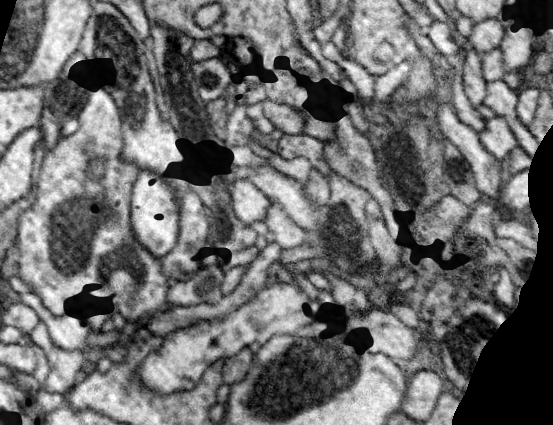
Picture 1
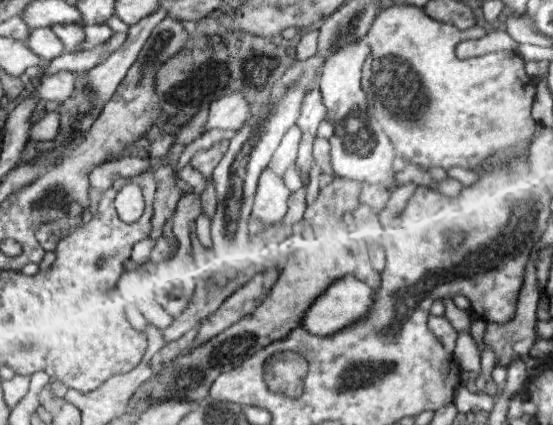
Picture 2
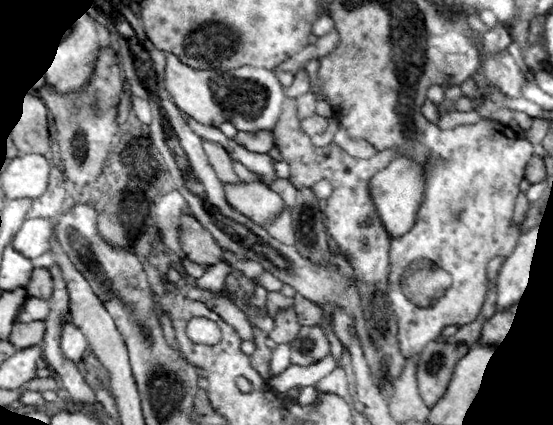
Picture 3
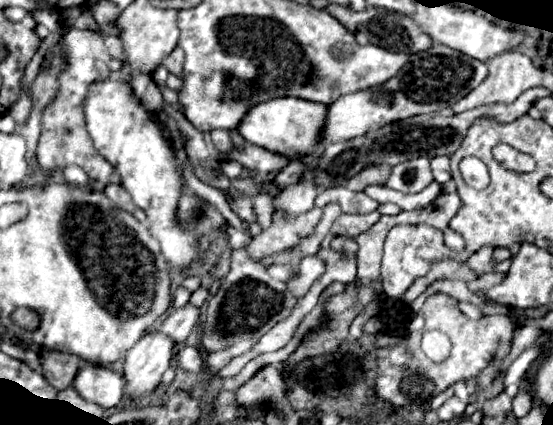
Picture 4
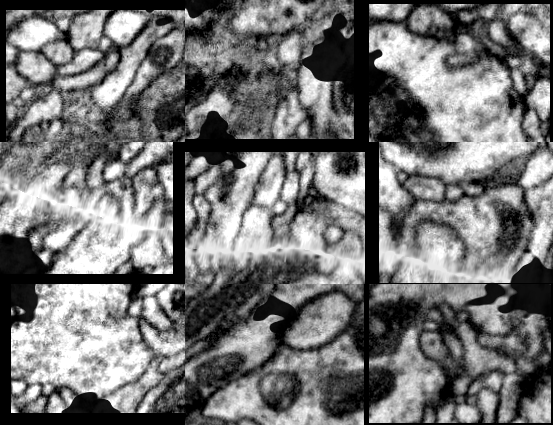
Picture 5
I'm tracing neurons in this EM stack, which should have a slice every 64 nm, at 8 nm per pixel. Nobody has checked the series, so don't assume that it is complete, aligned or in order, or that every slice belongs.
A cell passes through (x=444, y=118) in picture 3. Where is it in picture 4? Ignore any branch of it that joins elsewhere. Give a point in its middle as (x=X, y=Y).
(x=173, y=62)

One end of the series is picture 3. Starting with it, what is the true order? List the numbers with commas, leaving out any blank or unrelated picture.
3, 2, 5, 1, 4

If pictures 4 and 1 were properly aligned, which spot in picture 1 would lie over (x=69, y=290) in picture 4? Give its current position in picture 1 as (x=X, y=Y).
(x=326, y=418)

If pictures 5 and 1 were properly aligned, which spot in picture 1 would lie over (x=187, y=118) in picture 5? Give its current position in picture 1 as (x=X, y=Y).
(x=367, y=186)

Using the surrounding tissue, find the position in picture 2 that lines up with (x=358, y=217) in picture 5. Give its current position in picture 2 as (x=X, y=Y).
(x=370, y=196)

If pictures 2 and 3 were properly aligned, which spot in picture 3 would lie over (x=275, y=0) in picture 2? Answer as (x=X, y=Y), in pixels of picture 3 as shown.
(x=86, y=114)

